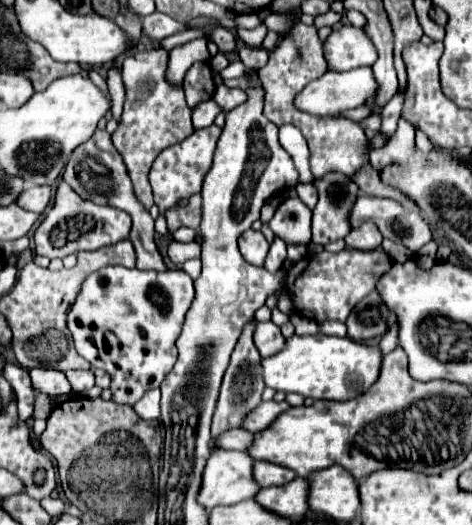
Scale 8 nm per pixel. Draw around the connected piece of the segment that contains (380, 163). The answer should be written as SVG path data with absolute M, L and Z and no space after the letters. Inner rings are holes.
M400 119L398 131L394 133L394 137L384 147L374 149L370 153L370 165L380 171L382 167L392 163L408 163L410 157L414 155L414 149L416 149L414 127L410 127L410 123Z

